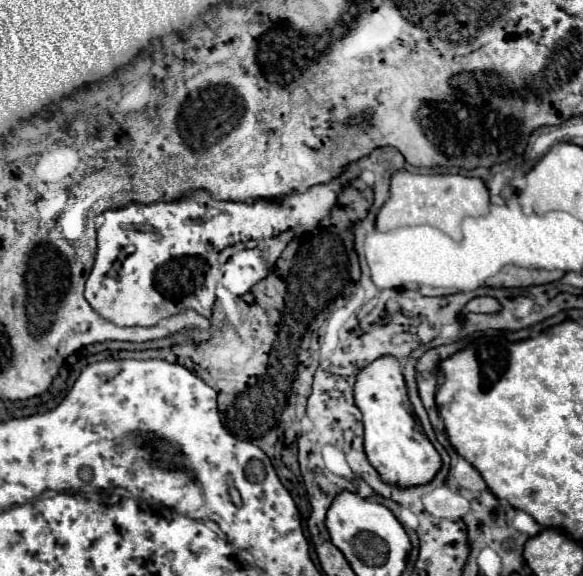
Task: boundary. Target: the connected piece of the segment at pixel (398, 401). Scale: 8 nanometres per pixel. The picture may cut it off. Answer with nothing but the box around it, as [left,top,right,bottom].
[353,355,441,487]

